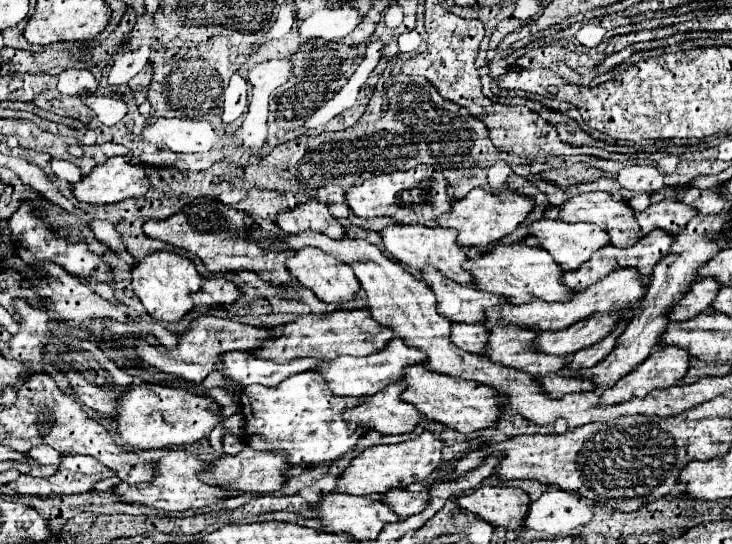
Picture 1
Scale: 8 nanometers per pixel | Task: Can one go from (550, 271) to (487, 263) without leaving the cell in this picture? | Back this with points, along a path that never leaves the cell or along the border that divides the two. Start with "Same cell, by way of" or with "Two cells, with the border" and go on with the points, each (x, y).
Same cell, by way of (534, 270), (516, 262)

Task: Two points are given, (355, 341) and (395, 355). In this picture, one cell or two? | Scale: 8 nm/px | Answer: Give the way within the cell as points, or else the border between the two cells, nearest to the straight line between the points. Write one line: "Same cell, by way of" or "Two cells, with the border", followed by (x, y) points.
Two cells, with the border (321, 360), (333, 360), (343, 355), (355, 357), (373, 355), (374, 352), (382, 351), (382, 348), (387, 347), (389, 341), (395, 337)

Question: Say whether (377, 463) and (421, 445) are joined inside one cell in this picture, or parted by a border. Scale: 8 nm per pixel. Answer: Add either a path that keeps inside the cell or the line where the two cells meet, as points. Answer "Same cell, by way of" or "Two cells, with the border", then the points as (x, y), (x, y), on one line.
Same cell, by way of (401, 458)

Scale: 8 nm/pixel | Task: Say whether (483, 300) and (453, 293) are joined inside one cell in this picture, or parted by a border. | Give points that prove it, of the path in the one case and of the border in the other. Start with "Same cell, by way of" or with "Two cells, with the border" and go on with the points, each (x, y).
Same cell, by way of (469, 294)

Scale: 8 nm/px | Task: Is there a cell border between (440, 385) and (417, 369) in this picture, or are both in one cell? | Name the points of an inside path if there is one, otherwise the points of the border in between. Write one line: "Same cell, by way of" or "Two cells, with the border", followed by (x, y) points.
Same cell, by way of (420, 382)

